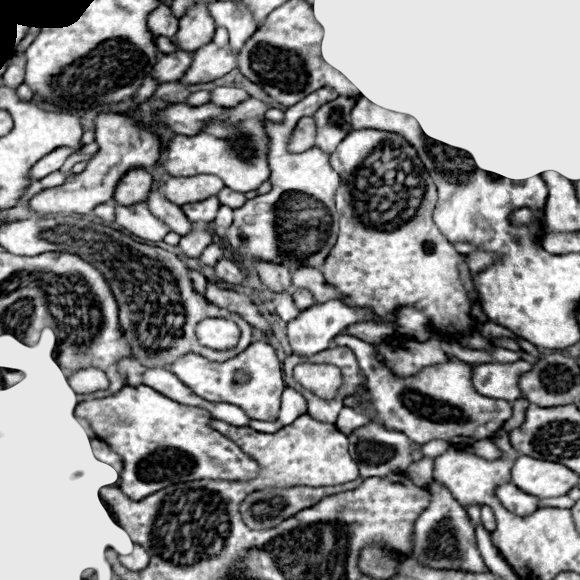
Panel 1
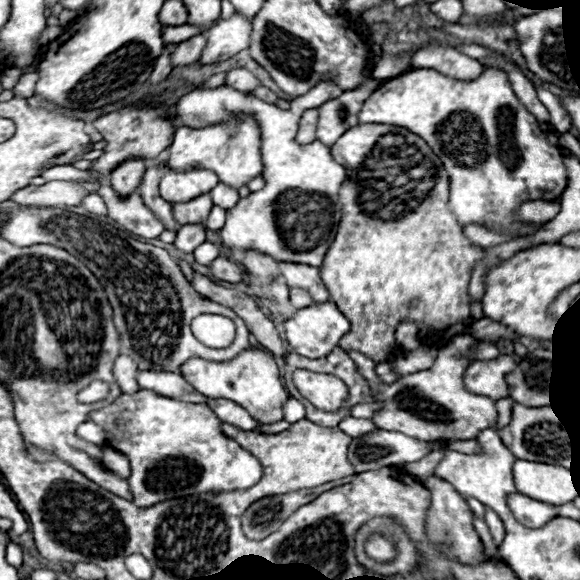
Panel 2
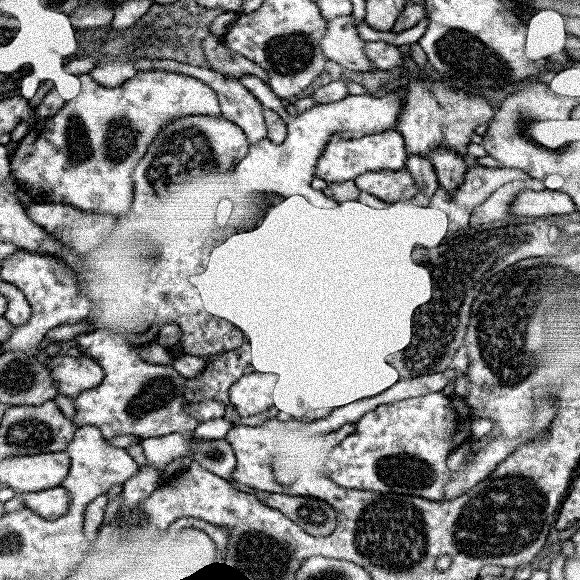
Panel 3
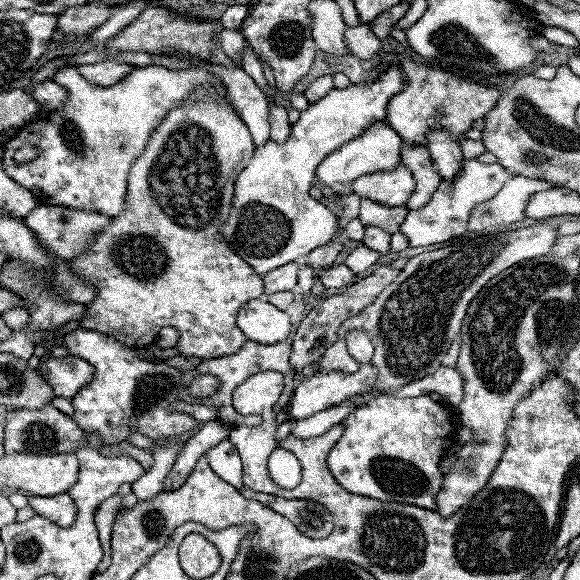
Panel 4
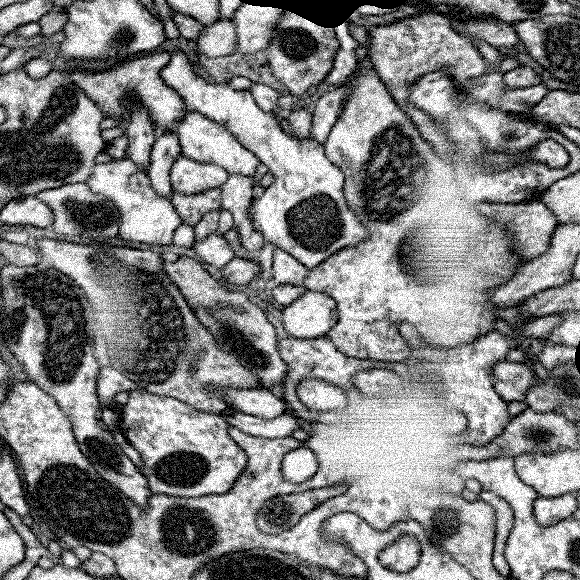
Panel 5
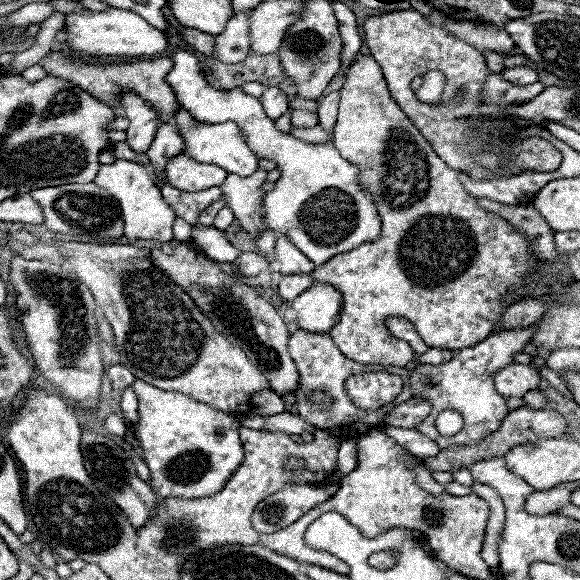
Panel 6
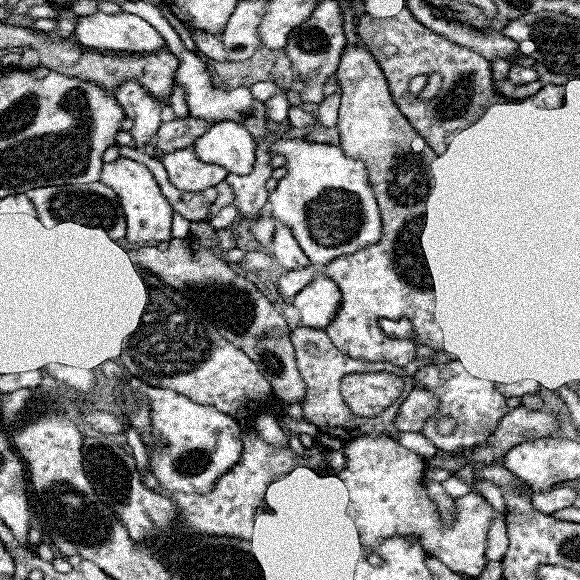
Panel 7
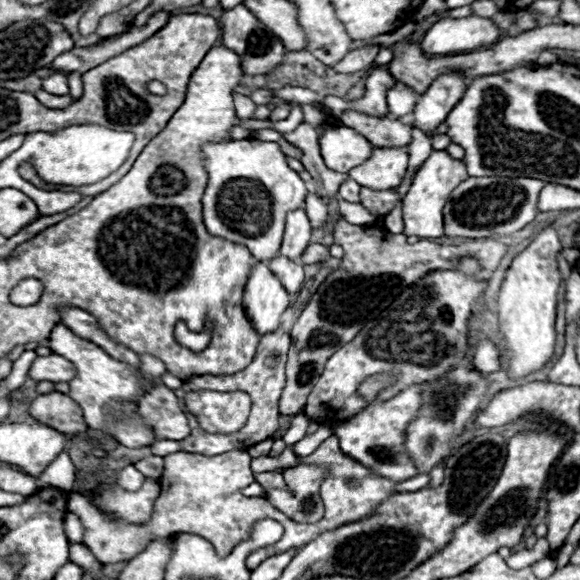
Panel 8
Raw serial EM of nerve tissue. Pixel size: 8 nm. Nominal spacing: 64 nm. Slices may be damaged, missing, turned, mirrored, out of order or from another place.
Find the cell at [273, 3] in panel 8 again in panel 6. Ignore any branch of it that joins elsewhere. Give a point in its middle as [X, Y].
[268, 22]

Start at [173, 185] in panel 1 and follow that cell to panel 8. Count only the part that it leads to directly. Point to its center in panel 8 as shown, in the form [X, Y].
[386, 169]

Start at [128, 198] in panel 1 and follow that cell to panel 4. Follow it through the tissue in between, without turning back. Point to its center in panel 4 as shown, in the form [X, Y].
[444, 154]

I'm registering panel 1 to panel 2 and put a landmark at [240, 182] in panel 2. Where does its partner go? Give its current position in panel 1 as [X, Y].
[244, 183]

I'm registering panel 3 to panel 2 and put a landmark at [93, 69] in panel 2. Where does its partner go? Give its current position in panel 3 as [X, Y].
[491, 49]

